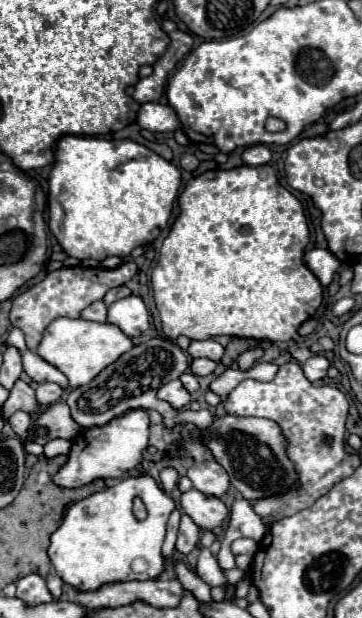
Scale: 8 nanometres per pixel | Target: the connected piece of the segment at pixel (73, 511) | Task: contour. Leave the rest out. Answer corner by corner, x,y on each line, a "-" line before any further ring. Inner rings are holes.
150,476
124,478
112,488
74,502
68,506
60,528
52,534
52,544
48,548
56,576
60,576
64,584
72,586
76,592
94,592
104,584
114,582
158,578
164,572
164,558
160,548
166,536
168,516
174,508
174,500
164,494
-
134,496
140,496
146,504
148,514
144,520
136,520
132,512
-
134,558
144,558
148,562
148,570
144,574
134,574
130,570

